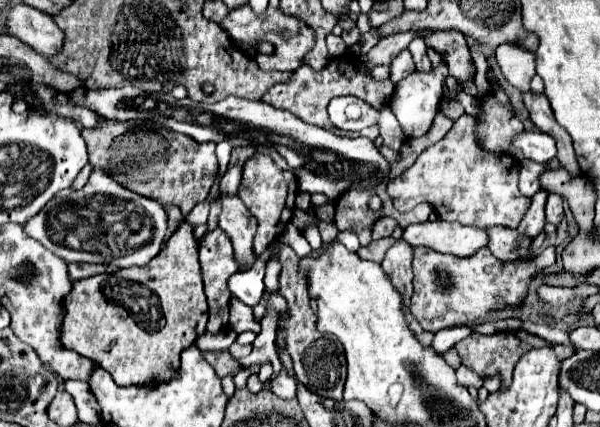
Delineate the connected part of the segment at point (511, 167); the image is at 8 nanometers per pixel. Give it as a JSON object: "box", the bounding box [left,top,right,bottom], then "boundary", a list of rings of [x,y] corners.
{"box":[387,115,529,229],"boundary":[[[461,115],[439,143],[425,149],[409,169],[389,181],[387,193],[401,213],[411,211],[419,203],[429,203],[443,221],[459,221],[479,229],[517,229],[529,209],[529,197],[519,193],[517,179],[519,163],[515,157],[483,151],[475,139],[475,117]]]}

